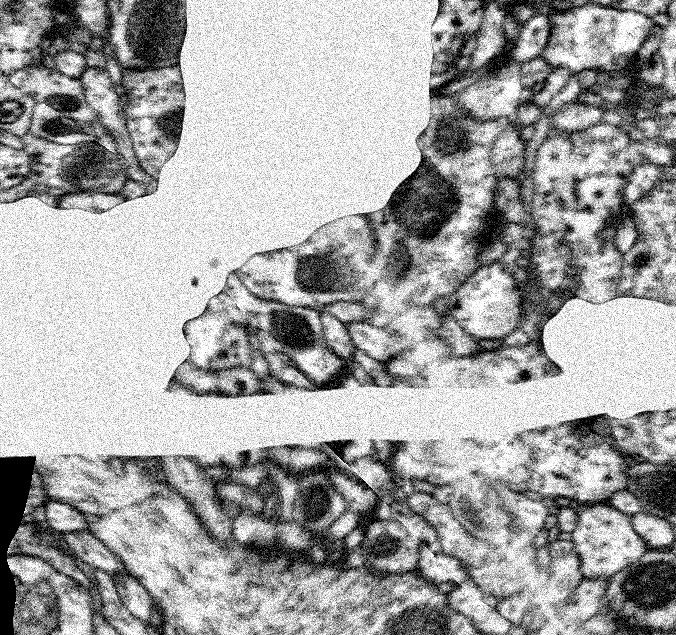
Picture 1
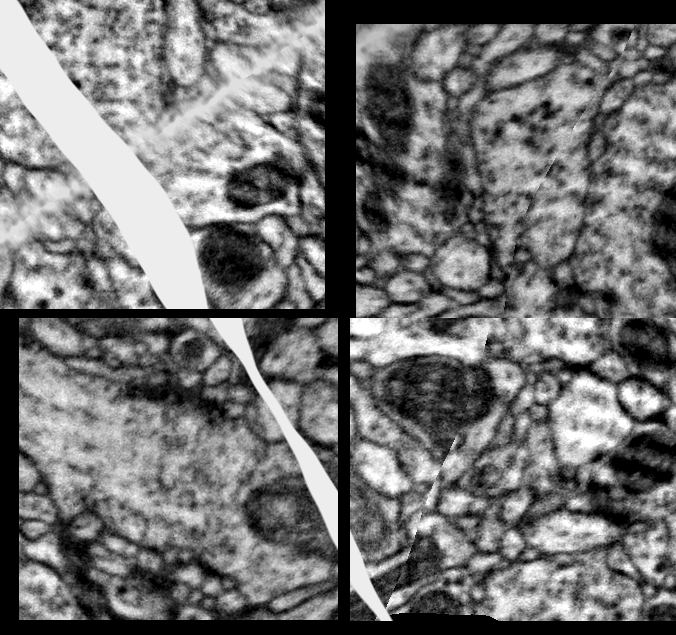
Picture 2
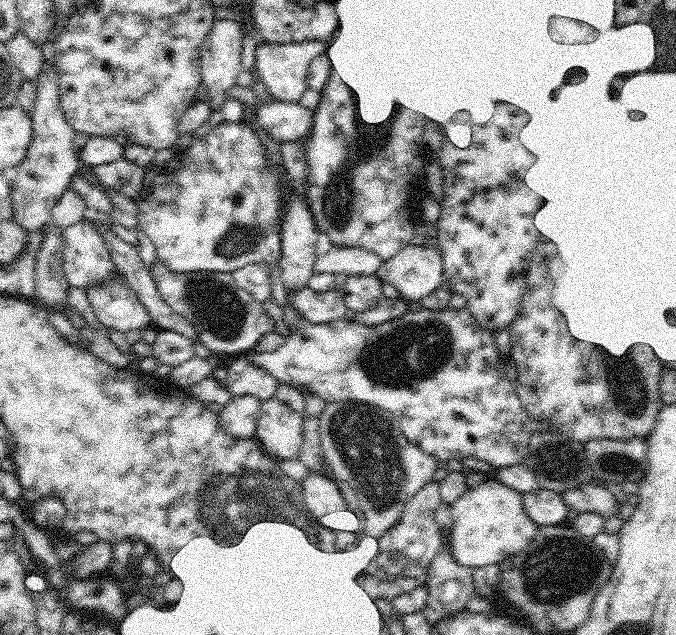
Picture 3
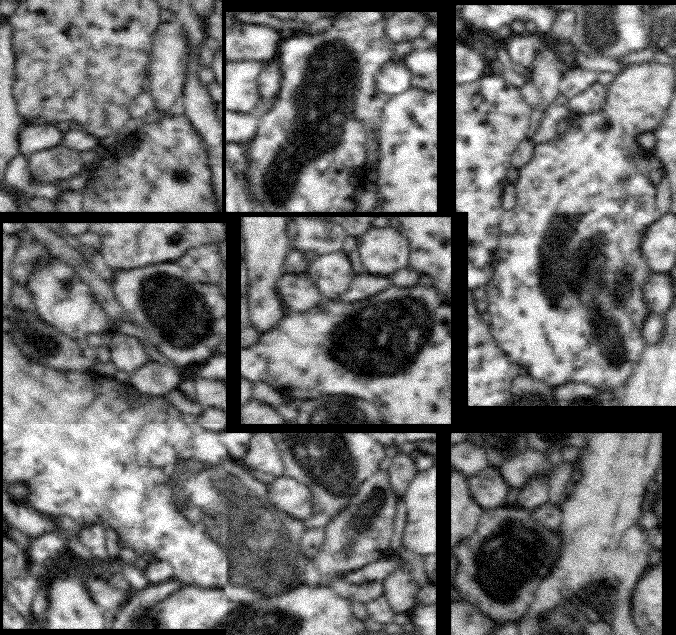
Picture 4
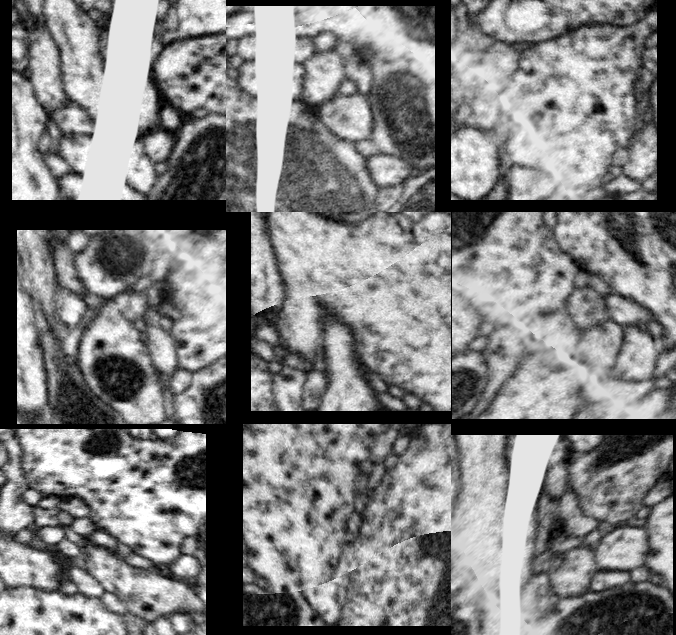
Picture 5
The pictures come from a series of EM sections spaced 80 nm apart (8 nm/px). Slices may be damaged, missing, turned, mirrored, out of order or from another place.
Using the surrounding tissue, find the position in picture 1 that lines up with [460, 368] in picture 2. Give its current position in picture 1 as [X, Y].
[493, 482]

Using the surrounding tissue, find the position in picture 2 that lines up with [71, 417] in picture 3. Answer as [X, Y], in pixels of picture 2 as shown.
[96, 437]

